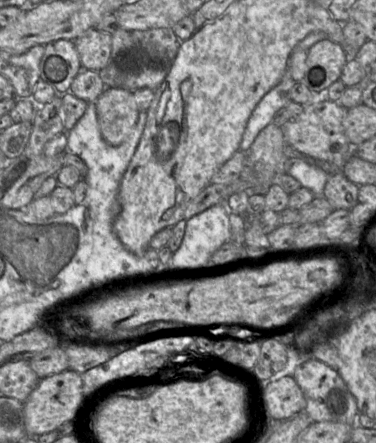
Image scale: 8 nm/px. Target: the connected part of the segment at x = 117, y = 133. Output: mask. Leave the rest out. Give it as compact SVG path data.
M105 88L95 103L98 125L104 141L115 147L123 144L135 129L140 113L132 91Z

